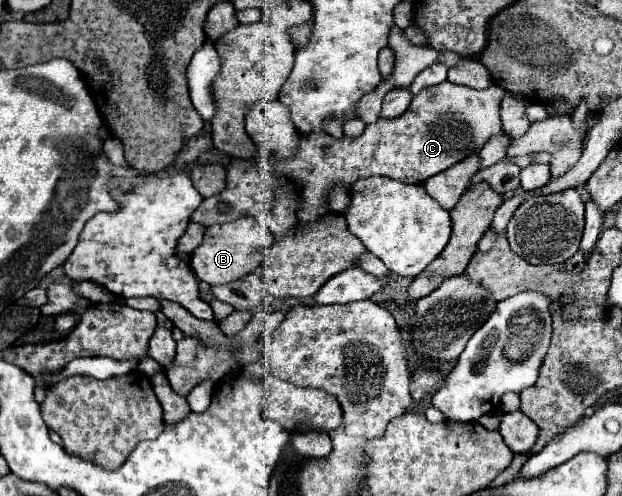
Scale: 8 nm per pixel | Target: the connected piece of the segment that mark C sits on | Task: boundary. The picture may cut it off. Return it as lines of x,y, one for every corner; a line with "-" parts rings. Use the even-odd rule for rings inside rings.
450,81
426,87
414,95
404,115
396,119
378,119
356,139
342,137
338,141
324,133
302,135
296,157
276,163
273,171
304,181
304,205
298,211
298,219
302,223
316,221
328,211
328,207
322,207
322,197
326,197
328,189
336,183
346,181
346,185
352,185
370,175
384,175
402,183
424,183
428,177
478,153
490,137
502,133
500,101
504,93
506,91
498,85
476,91

